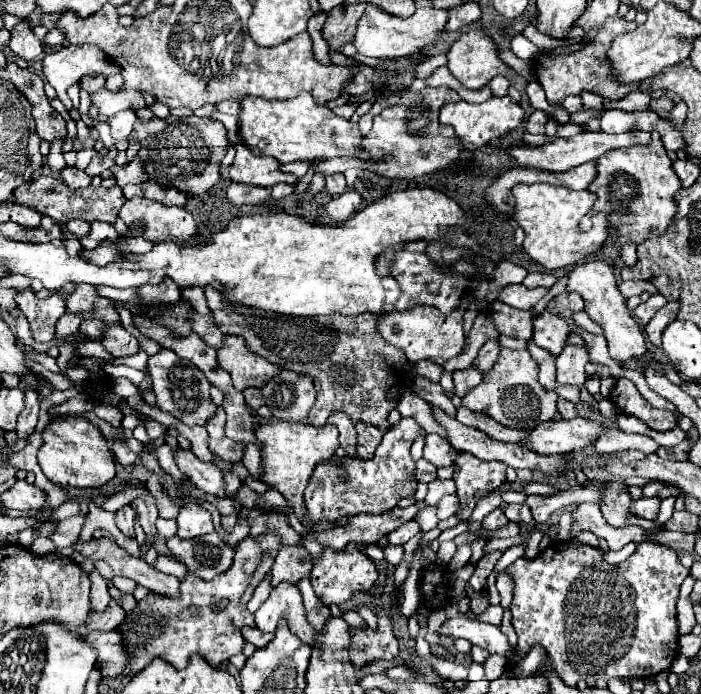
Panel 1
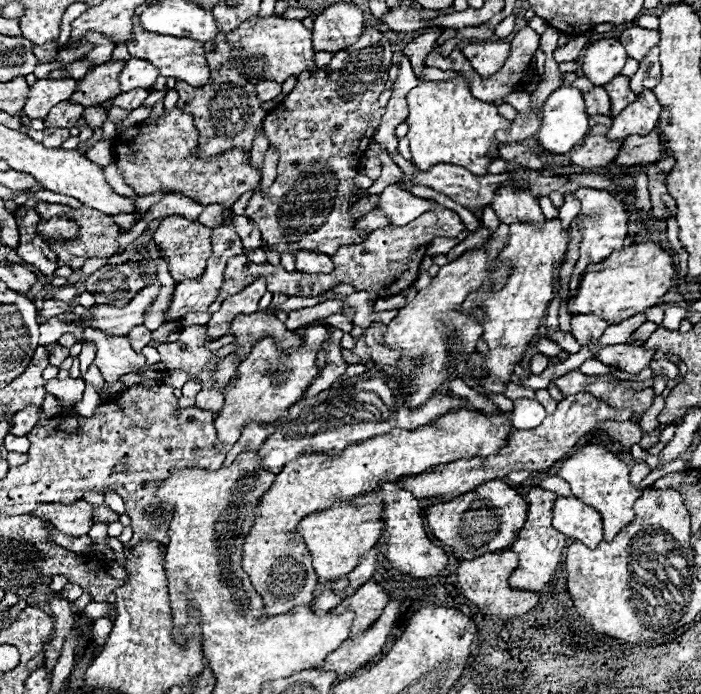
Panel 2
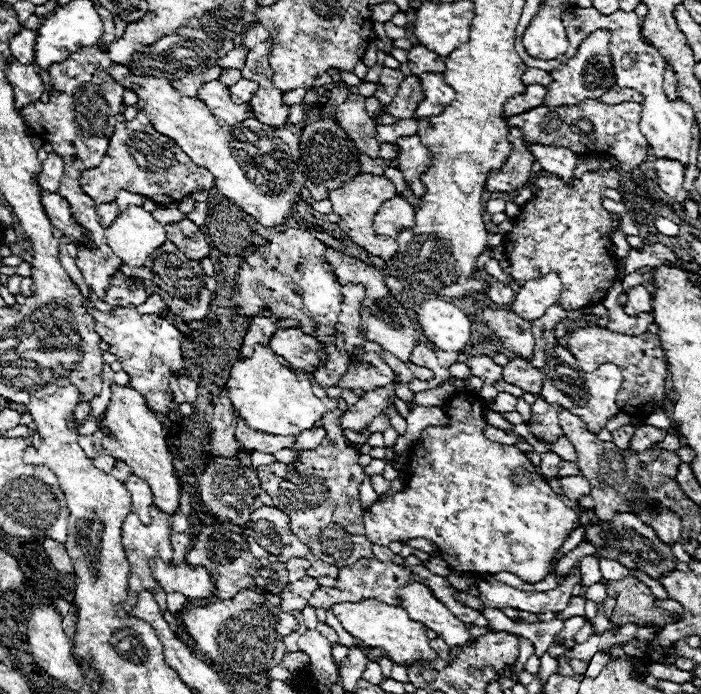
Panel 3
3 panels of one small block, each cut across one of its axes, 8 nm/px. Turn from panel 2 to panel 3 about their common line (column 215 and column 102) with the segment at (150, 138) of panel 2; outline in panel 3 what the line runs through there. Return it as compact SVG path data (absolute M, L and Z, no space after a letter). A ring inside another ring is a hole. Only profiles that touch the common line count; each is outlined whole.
M140 112L134 120L116 124L116 132L110 136L106 156L100 166L84 170L80 186L96 204L114 202L120 190L128 190L150 198L152 202L166 206L178 204L182 198L198 190L214 188L212 174L190 162L190 158L164 134L158 134L150 120Z

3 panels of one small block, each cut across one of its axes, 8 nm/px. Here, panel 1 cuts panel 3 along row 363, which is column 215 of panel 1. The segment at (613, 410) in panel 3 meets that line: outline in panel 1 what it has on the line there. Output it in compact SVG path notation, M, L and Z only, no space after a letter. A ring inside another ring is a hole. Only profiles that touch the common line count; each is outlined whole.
M216 532L192 540L172 536L166 542L166 546L192 574L196 574L200 568L228 570L234 558L234 550L228 548L226 542Z

